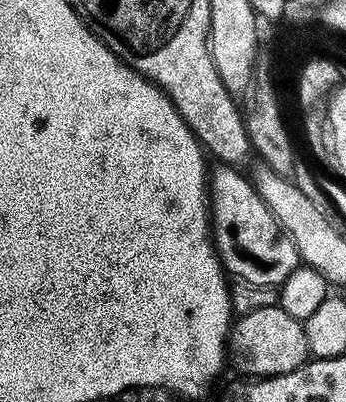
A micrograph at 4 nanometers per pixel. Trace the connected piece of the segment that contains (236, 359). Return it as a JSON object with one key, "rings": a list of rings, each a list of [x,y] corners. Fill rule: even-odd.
{"rings":[[[266,303],[248,310],[232,324],[227,335],[226,360],[247,379],[276,377],[299,369],[309,357],[303,322],[293,319],[278,304]]]}

